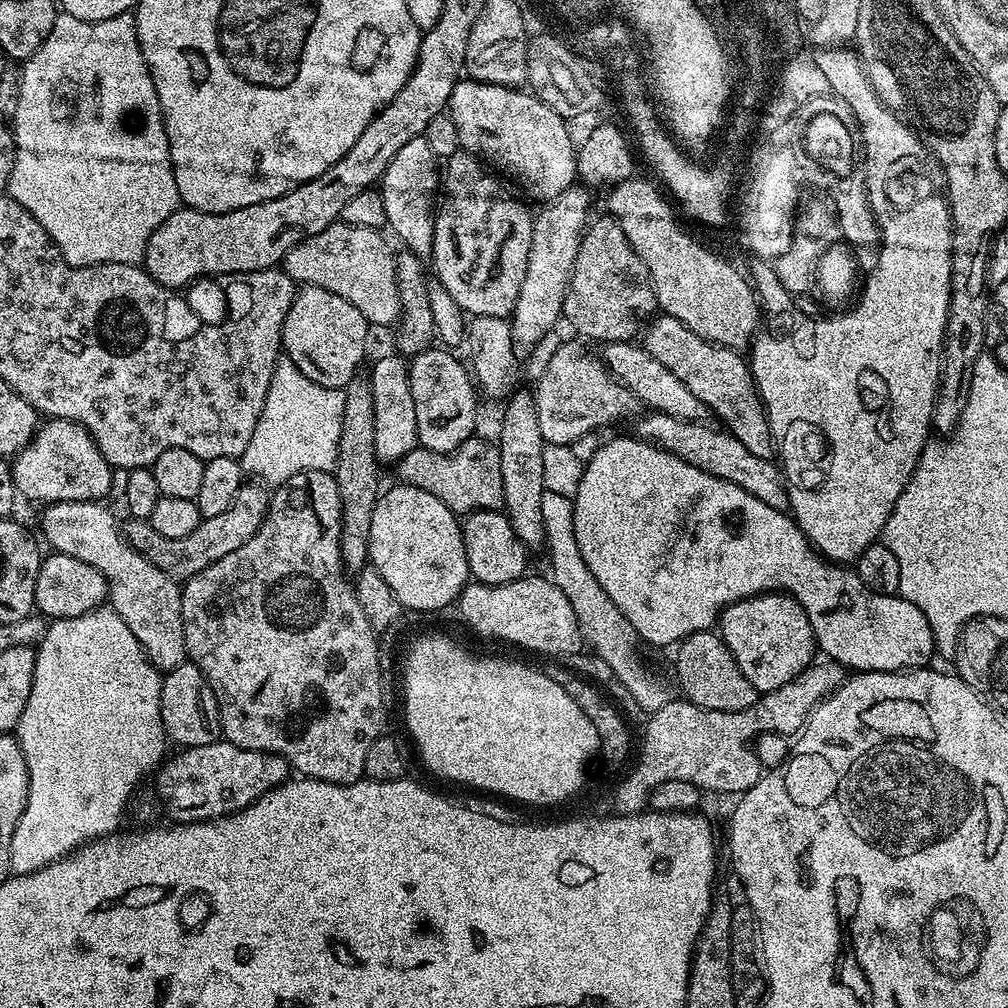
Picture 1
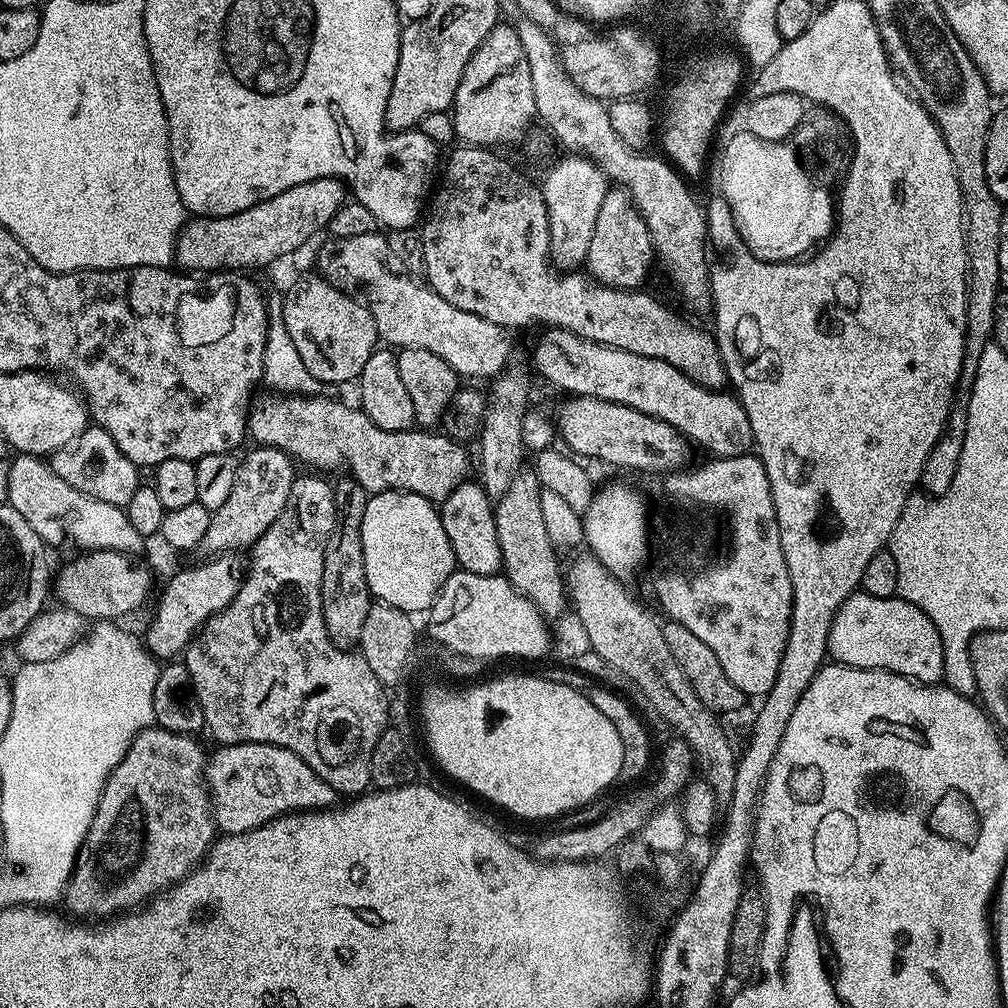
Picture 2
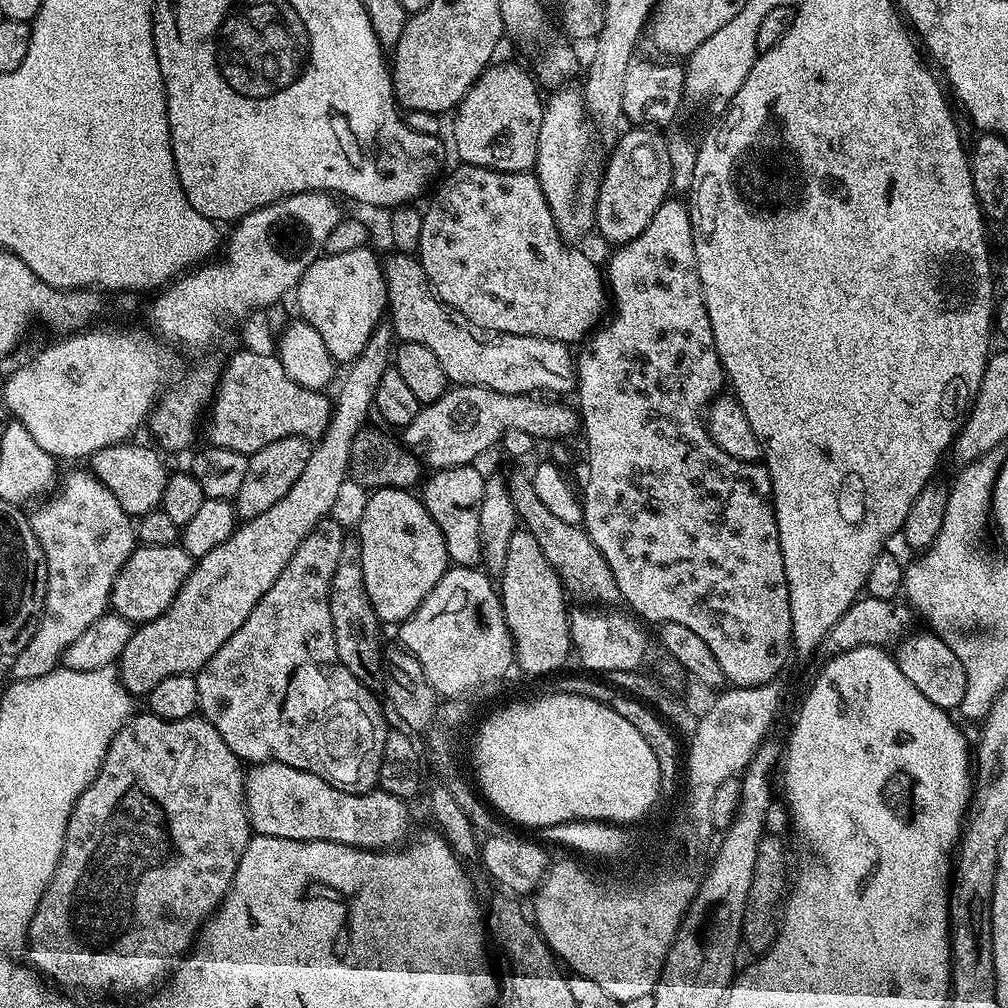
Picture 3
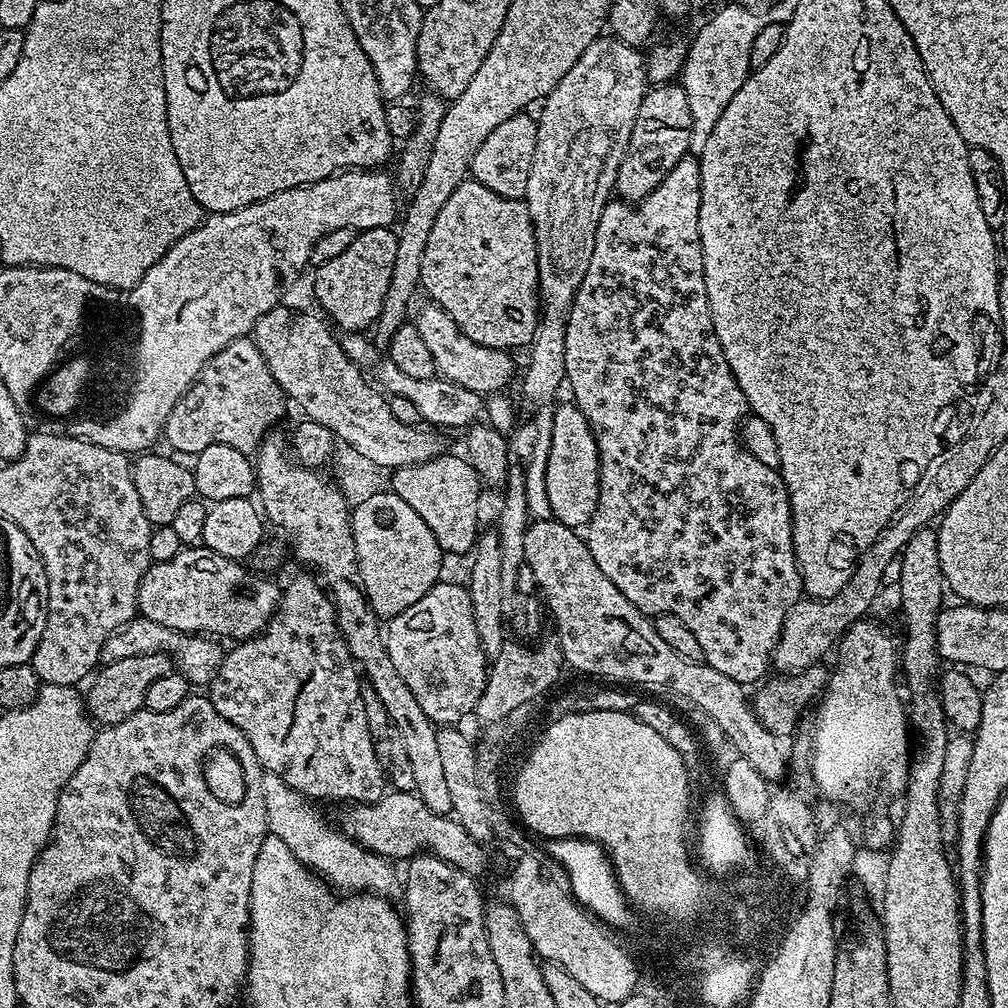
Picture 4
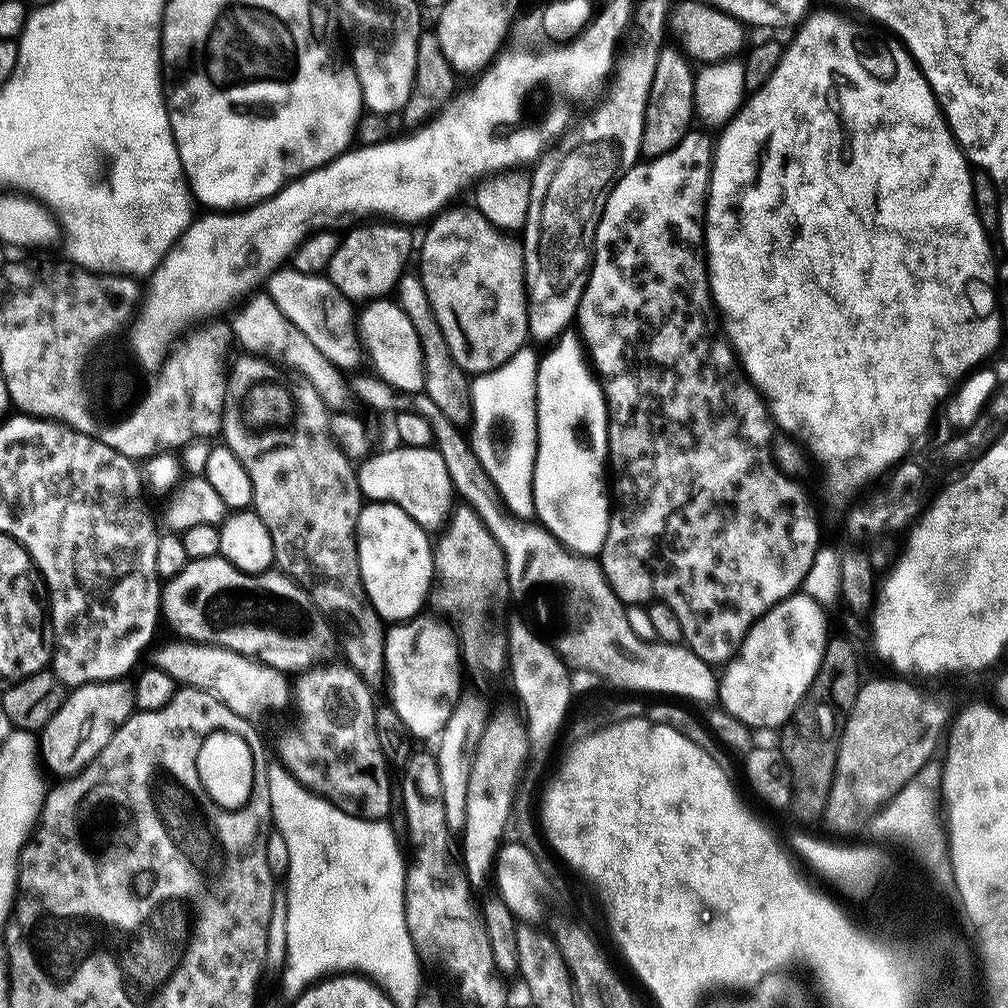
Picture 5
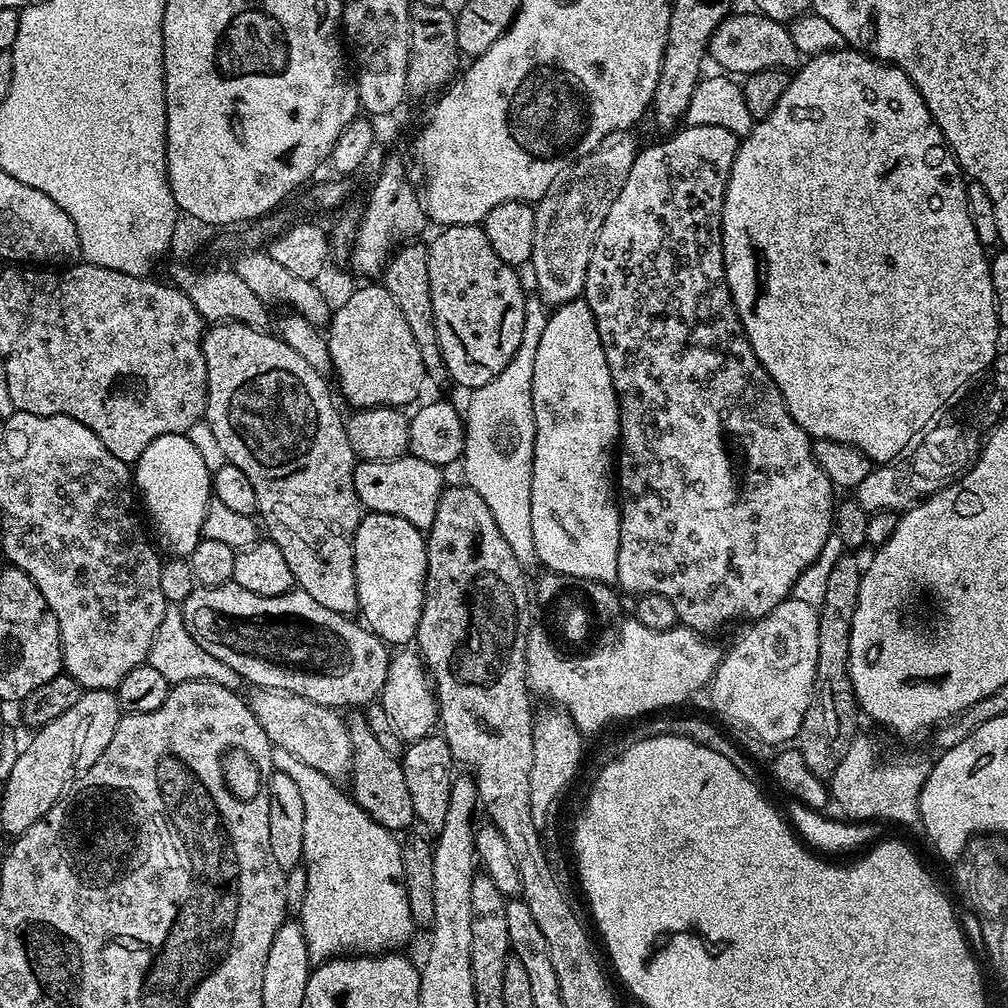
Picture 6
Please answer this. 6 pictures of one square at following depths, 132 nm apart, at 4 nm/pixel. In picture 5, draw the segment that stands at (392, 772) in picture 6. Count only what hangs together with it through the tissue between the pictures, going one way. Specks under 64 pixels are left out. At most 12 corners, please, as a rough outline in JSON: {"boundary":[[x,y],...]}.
{"boundary":[[303,669],[279,763],[346,814],[383,821],[394,782],[373,689]]}

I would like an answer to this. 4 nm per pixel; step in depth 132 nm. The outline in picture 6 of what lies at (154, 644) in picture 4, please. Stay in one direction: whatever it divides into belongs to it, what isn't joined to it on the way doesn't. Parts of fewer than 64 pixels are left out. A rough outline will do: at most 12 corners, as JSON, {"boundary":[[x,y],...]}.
{"boundary":[[277,688],[250,696],[272,745],[331,778],[349,771],[339,711]]}

